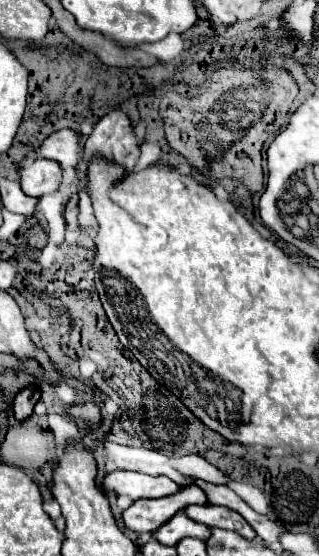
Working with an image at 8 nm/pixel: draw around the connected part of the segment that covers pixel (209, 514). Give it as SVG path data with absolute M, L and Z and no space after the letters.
M193 505L191 509L185 509L185 513L191 519L201 521L203 525L217 527L217 529L229 529L229 531L235 531L235 533L247 537L247 539L257 537L257 533L251 529L251 525L237 511L231 511L227 507L215 507L215 505L199 507L199 505Z

